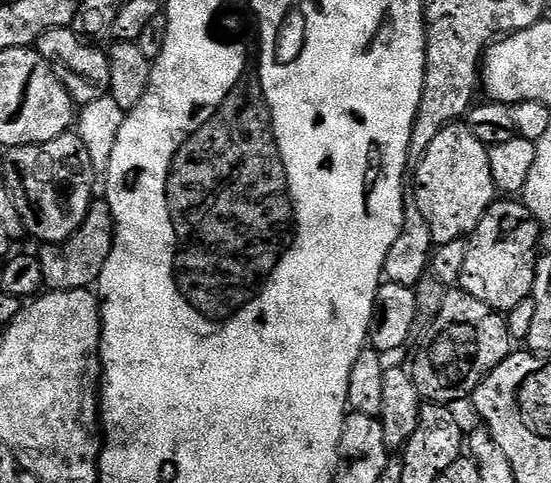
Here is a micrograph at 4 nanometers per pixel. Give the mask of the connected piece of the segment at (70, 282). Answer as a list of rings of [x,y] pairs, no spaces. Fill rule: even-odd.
[[[105,200],[92,201],[85,220],[73,232],[73,236],[62,244],[43,244],[38,247],[37,257],[43,273],[43,285],[48,291],[52,290],[85,290],[94,287],[99,281],[105,268],[105,260],[109,260],[111,241],[115,238],[115,222],[111,219],[111,209]]]

